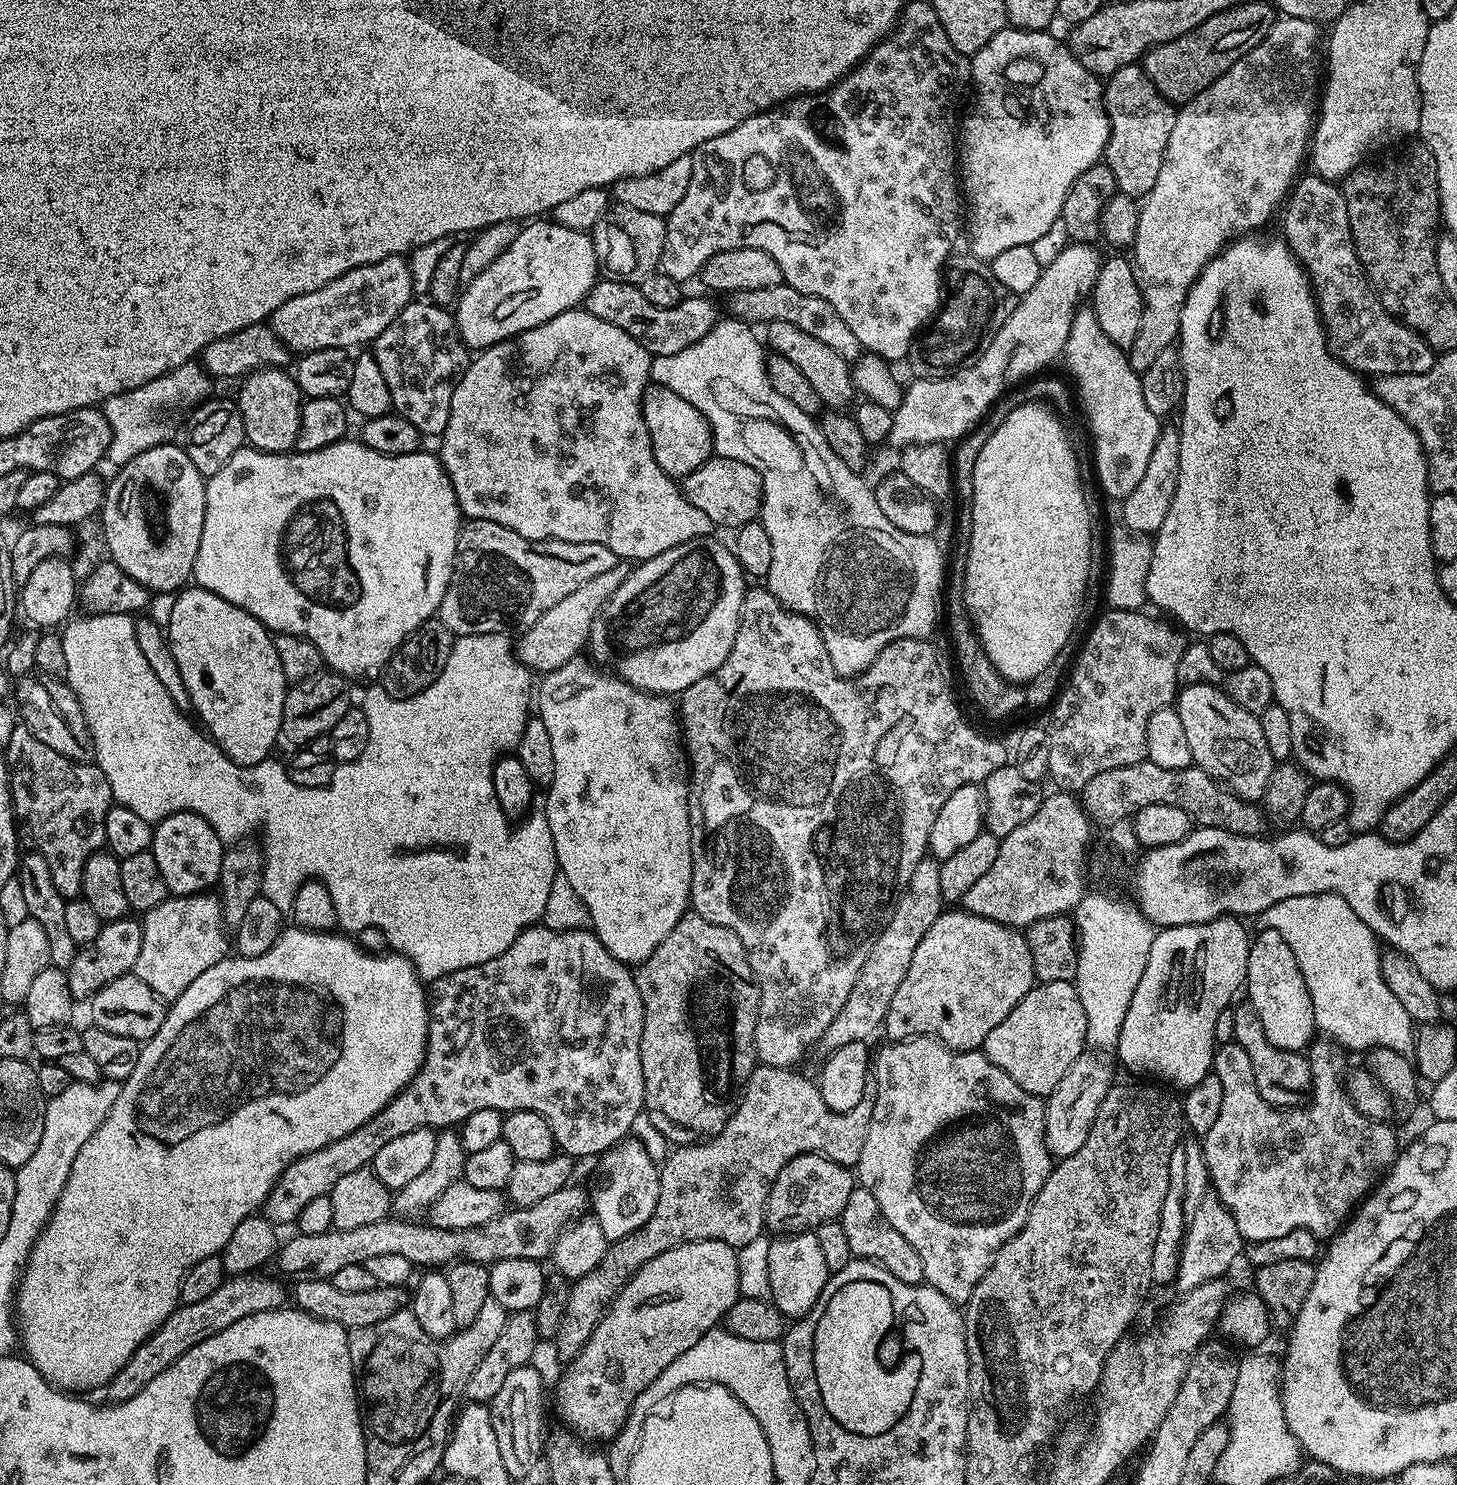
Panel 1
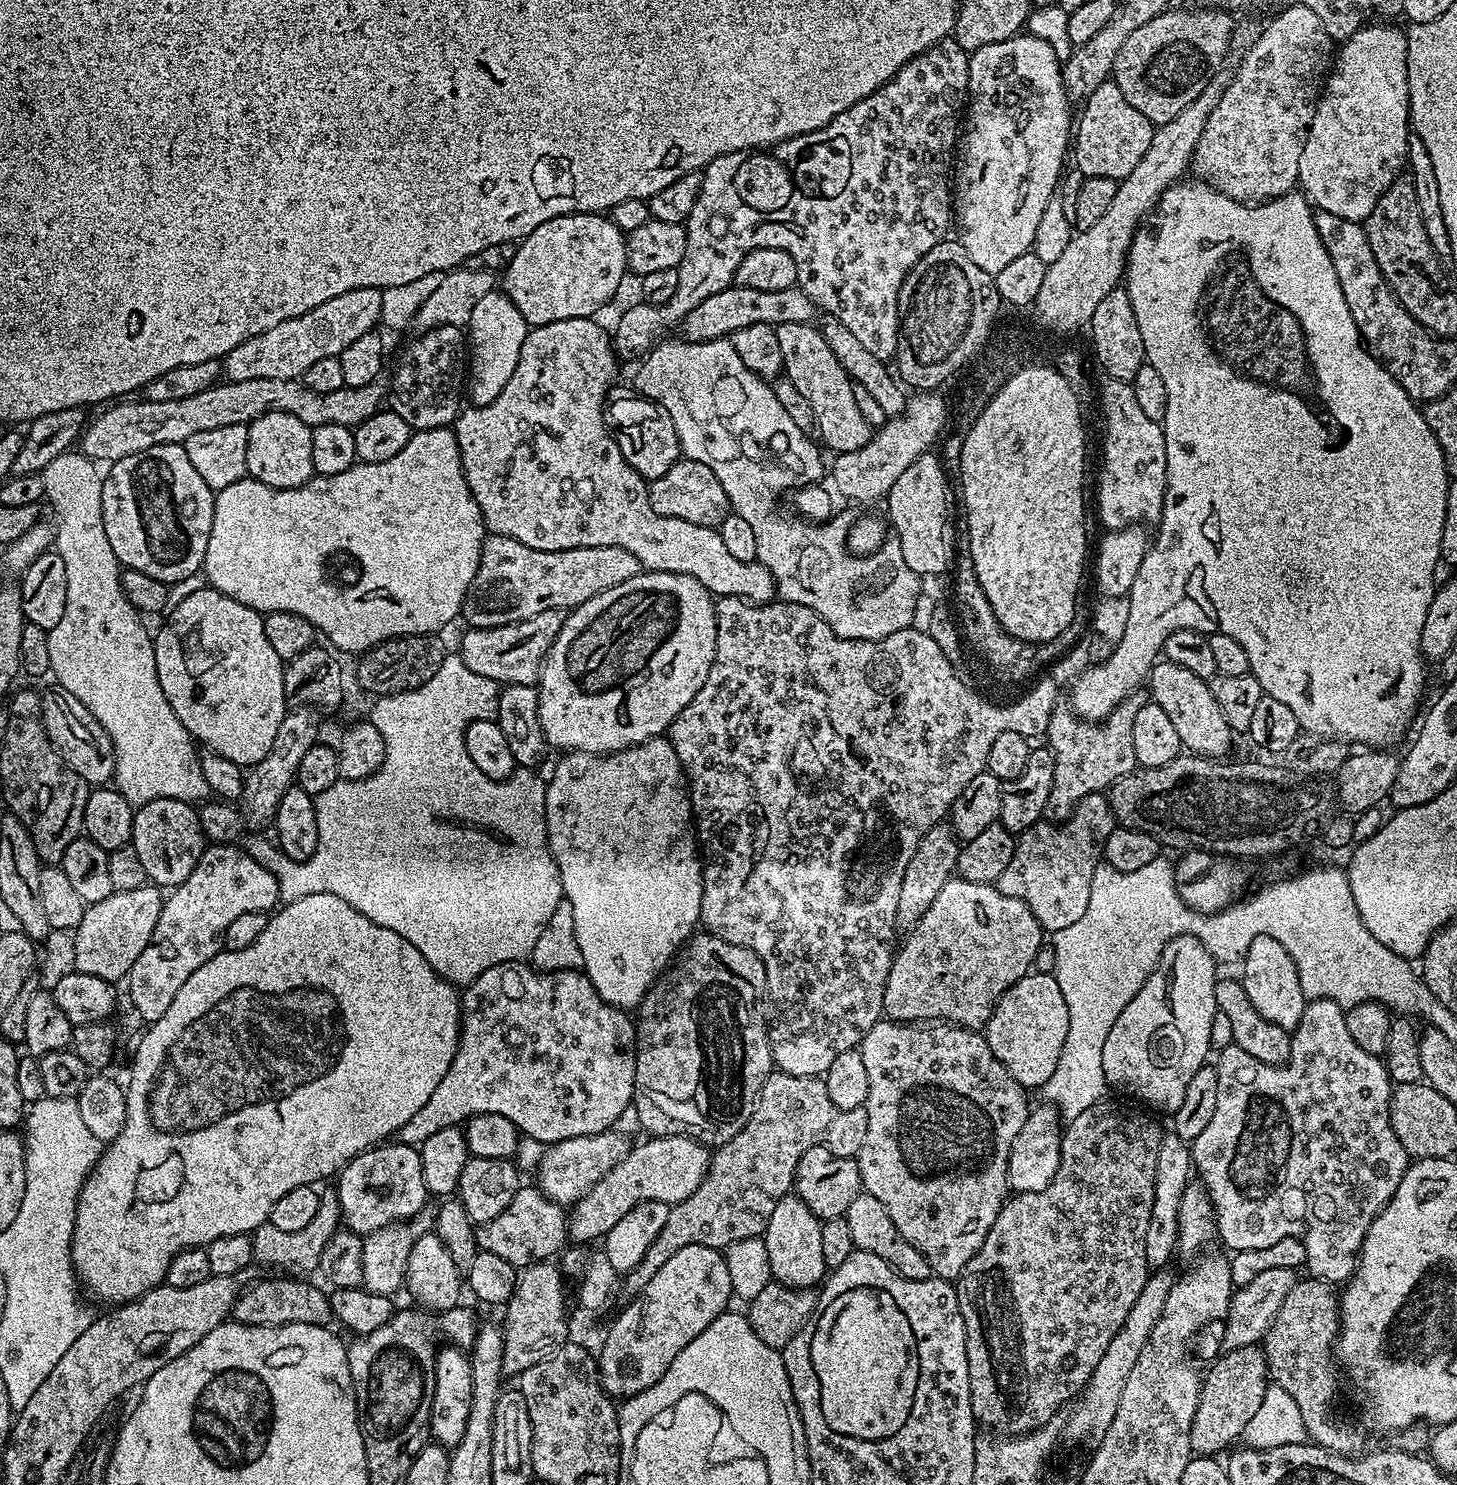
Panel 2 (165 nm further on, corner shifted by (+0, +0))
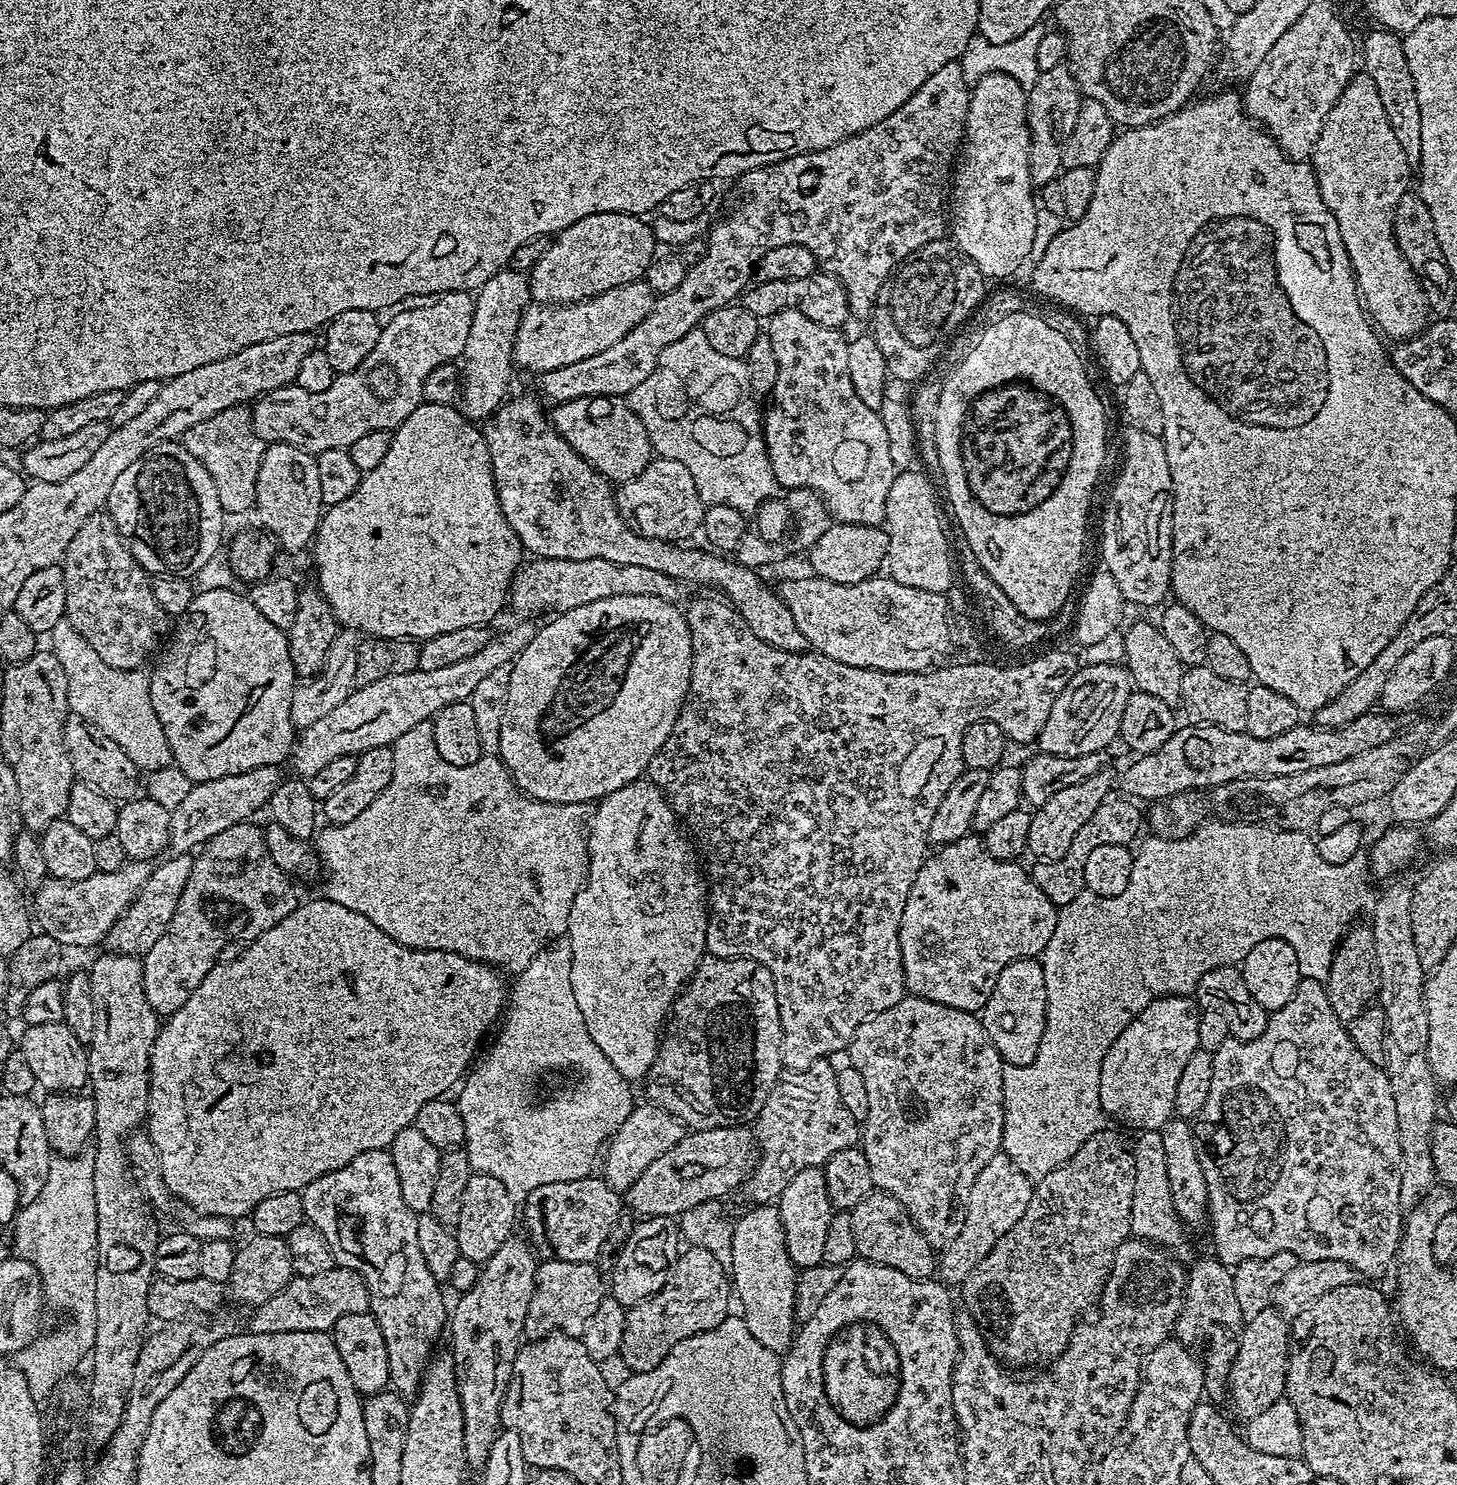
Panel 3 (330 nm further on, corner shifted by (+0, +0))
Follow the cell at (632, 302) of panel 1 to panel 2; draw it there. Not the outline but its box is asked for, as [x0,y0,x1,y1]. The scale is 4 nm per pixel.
[678,286,817,340]

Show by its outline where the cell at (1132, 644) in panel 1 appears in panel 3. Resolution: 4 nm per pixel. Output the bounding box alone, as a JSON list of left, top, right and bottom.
[1028,772,1114,861]

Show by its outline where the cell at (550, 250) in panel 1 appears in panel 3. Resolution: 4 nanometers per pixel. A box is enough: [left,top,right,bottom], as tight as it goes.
[527,212,658,304]

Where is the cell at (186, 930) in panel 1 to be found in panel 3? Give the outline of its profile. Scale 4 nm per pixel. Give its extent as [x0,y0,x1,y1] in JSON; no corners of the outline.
[142,822,298,1018]

